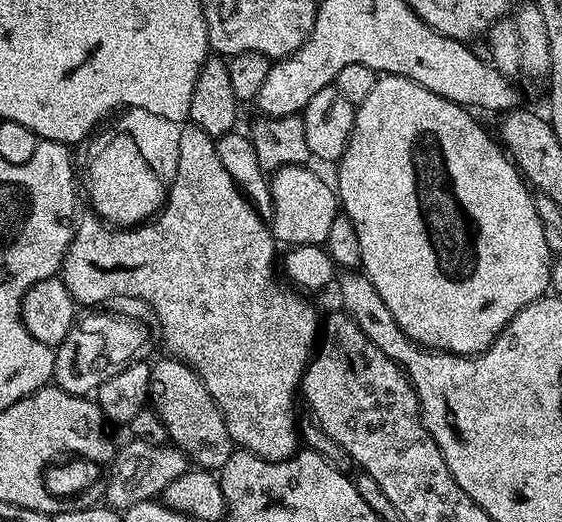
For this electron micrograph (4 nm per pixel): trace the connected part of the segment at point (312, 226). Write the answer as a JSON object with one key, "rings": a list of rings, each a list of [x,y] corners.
{"rings":[[[299,165],[297,167],[282,167],[277,171],[273,172],[272,178],[274,179],[270,183],[270,199],[274,202],[274,223],[272,219],[272,230],[274,233],[274,238],[277,240],[279,244],[286,243],[285,245],[289,245],[290,247],[317,247],[319,245],[325,244],[326,238],[328,237],[328,233],[332,229],[332,221],[334,219],[339,218],[340,215],[340,200],[336,194],[335,188],[333,186],[330,187],[325,183],[324,180],[321,179],[320,176],[317,175],[314,171],[309,171],[309,166]]]}

